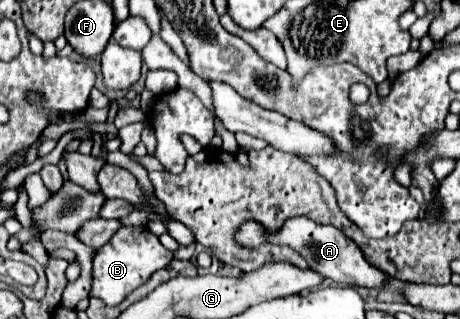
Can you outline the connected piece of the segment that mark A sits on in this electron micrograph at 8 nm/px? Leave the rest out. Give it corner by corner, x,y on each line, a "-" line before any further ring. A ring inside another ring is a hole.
310,218
286,220
282,230
272,234
272,242
286,244
286,246
294,248
298,254
302,254
306,258
306,262
310,264
310,268
314,272
320,272
324,278
330,278
330,280
336,280
342,284
356,284
356,286
370,286
372,288
372,286
384,284
388,278
382,270
368,264
366,258
362,256
360,248
350,238
346,238
338,228
316,224

